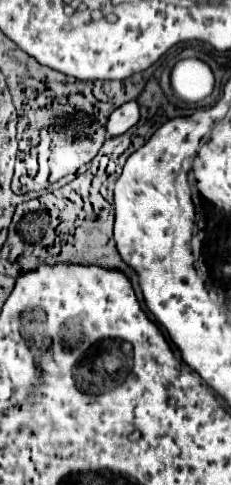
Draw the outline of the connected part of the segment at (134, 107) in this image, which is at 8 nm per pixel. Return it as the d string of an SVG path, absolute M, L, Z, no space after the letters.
M130 101L130 103L124 103L122 107L118 107L110 117L108 117L108 123L106 123L106 133L108 137L118 137L122 133L126 133L130 127L134 127L140 119L140 109L138 109L138 103L136 101Z

